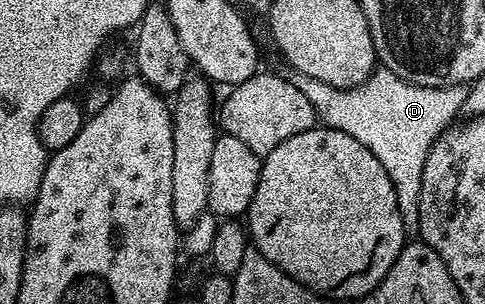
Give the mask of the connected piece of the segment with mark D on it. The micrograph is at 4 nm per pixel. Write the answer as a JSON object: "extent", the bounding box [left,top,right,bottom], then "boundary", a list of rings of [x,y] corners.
{"extent":[284,67,467,231],"boundary":[[[385,67],[375,68],[363,85],[351,89],[337,89],[291,68],[285,70],[284,76],[290,80],[292,87],[300,87],[323,126],[352,135],[352,139],[364,143],[364,147],[380,159],[384,171],[388,171],[388,179],[392,179],[396,187],[396,203],[400,207],[404,227],[407,231],[417,230],[420,183],[424,179],[428,151],[434,146],[434,140],[455,124],[454,116],[462,113],[467,86],[413,85]]]}

